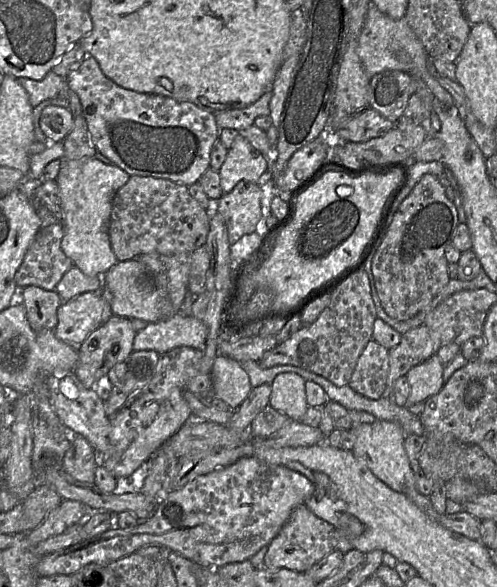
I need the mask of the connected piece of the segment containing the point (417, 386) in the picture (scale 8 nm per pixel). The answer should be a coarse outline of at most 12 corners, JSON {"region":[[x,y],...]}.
{"region":[[437,353],[405,375],[410,394],[404,406],[423,402],[444,385]]}

